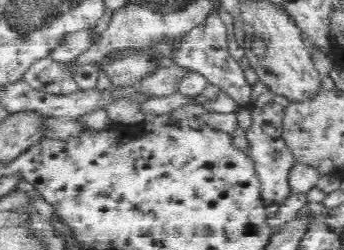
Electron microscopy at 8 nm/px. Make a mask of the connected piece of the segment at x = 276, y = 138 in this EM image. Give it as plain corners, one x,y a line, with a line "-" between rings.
273,102
250,103
246,106
250,106
252,120
251,126
245,134
249,147
247,156
254,162
258,173
261,204
263,204
263,207
283,204
283,201
292,193
287,184
287,176
296,165
282,139
282,118
285,107

